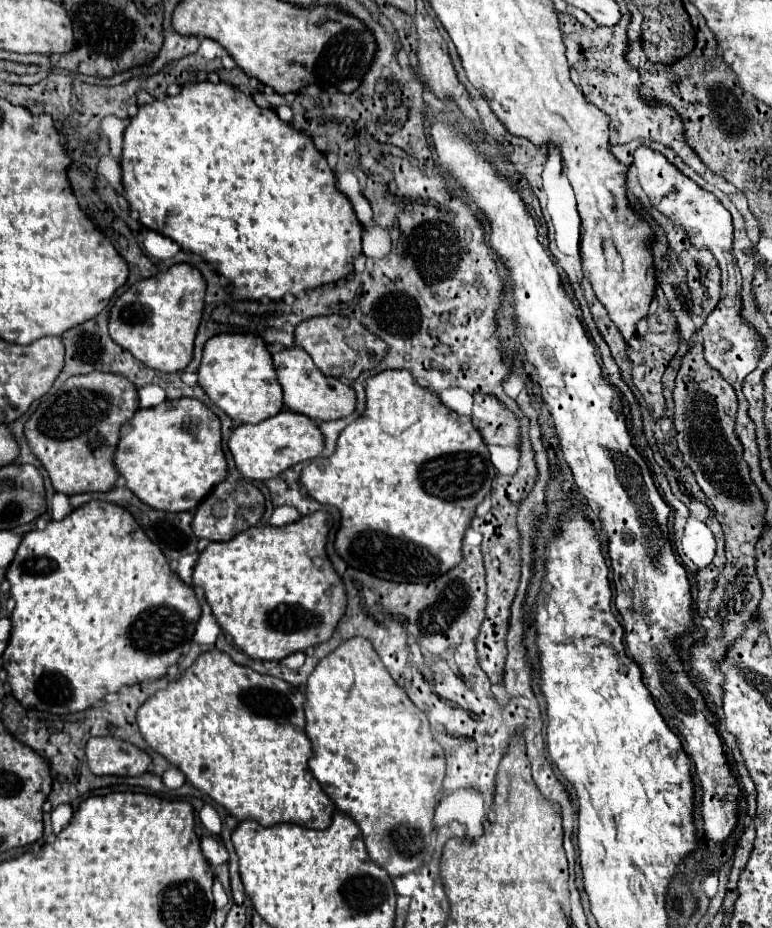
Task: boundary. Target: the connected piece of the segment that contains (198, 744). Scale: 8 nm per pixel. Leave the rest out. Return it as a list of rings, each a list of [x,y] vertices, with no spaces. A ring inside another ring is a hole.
[[[214,649],[202,653],[178,681],[154,693],[138,709],[138,727],[154,751],[164,755],[196,789],[210,795],[240,821],[254,819],[264,827],[296,823],[306,829],[326,829],[336,805],[322,791],[308,767],[308,759],[314,751],[304,729],[304,703],[306,695],[300,687],[236,665],[230,655]]]

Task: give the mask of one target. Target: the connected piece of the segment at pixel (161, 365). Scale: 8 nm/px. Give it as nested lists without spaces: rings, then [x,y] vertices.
[[[178,263],[150,279],[138,281],[110,309],[110,337],[140,359],[146,367],[162,373],[180,373],[194,353],[194,339],[204,311],[206,279],[188,265]]]

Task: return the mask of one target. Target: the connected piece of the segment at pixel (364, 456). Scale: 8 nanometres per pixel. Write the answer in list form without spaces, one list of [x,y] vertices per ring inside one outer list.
[[[402,369],[402,371],[384,371],[384,373],[378,373],[366,381],[366,411],[362,413],[362,417],[358,421],[354,421],[352,425],[348,425],[340,433],[334,455],[332,457],[318,457],[318,459],[310,461],[310,465],[302,471],[300,479],[312,499],[316,499],[318,503],[324,503],[324,505],[334,505],[340,509],[342,525],[336,535],[334,547],[348,565],[352,565],[360,571],[366,571],[370,575],[376,575],[380,579],[388,579],[388,581],[426,583],[426,581],[434,581],[434,577],[448,573],[450,569],[454,569],[454,565],[458,565],[462,561],[462,537],[476,513],[476,507],[490,493],[492,483],[496,479],[496,471],[490,461],[490,451],[488,451],[482,435],[478,433],[478,429],[474,429],[472,419],[462,417],[462,415],[454,413],[452,409],[446,409],[446,405],[442,405],[438,401],[438,397],[434,397],[434,393],[430,393],[426,387],[416,383],[416,379],[412,377],[410,371]]]

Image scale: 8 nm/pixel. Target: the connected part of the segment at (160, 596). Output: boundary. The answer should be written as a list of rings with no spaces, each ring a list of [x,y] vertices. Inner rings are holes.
[[[90,501],[78,509],[74,509],[68,517],[64,517],[62,521],[50,521],[46,525],[46,529],[36,529],[24,535],[14,561],[10,563],[10,569],[6,573],[6,579],[10,581],[10,593],[16,599],[16,607],[12,611],[12,635],[10,635],[10,643],[2,655],[4,659],[4,669],[8,671],[8,683],[12,687],[14,697],[26,707],[26,709],[38,709],[38,711],[48,711],[54,715],[66,715],[66,713],[78,713],[84,711],[88,707],[92,707],[94,703],[98,703],[100,699],[104,699],[104,695],[108,693],[118,693],[122,687],[126,685],[134,685],[146,679],[158,679],[164,677],[168,673],[168,667],[174,665],[180,655],[182,655],[182,643],[184,647],[190,645],[192,637],[194,637],[194,625],[198,623],[198,613],[202,613],[200,603],[196,599],[196,593],[190,585],[186,585],[168,565],[168,559],[164,557],[164,553],[158,549],[158,545],[154,545],[144,529],[136,523],[136,519],[132,517],[130,511],[122,509],[120,505],[114,503],[106,503],[106,501]]]

